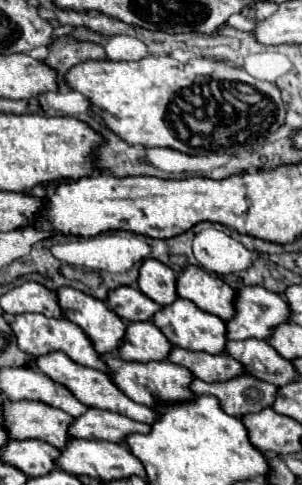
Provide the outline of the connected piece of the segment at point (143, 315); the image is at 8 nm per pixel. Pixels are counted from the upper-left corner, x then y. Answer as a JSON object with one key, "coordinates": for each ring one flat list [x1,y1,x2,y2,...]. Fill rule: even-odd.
{"coordinates":[[130,286,110,292,108,306,126,322,146,322,152,320,158,310,162,310,158,302,150,300,146,294]]}

